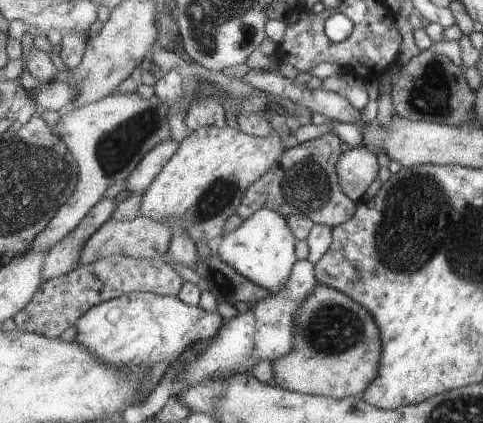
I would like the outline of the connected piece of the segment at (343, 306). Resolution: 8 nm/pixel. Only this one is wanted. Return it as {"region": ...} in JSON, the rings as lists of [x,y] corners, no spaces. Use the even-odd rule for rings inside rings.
{"region":[[[319,284],[294,321],[294,350],[272,361],[277,386],[335,399],[362,395],[377,378],[382,339],[374,316],[346,293]]]}

